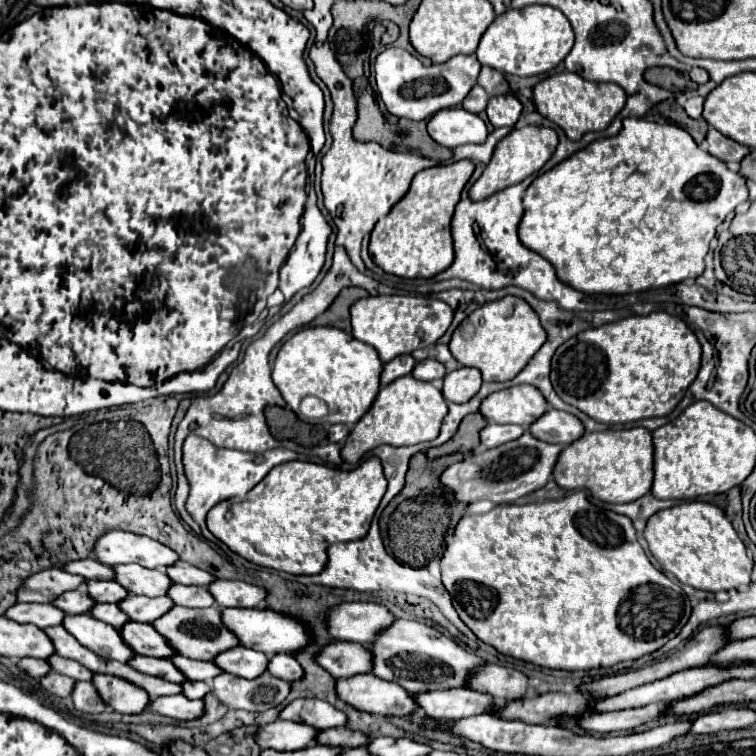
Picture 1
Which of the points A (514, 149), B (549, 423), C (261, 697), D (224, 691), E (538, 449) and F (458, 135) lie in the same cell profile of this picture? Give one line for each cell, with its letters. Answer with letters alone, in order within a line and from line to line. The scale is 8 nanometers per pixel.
A
B
C D
E
F

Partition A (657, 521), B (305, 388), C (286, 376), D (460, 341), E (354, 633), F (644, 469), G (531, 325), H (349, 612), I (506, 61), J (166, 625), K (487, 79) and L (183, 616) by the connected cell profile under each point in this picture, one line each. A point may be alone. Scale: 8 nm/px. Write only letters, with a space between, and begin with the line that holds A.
A
B C
D G
E H
F
I
J L
K

